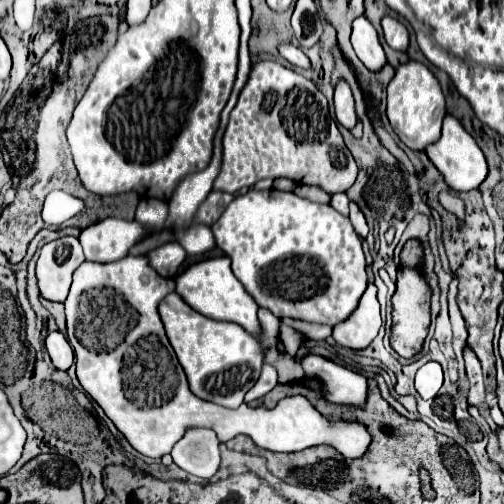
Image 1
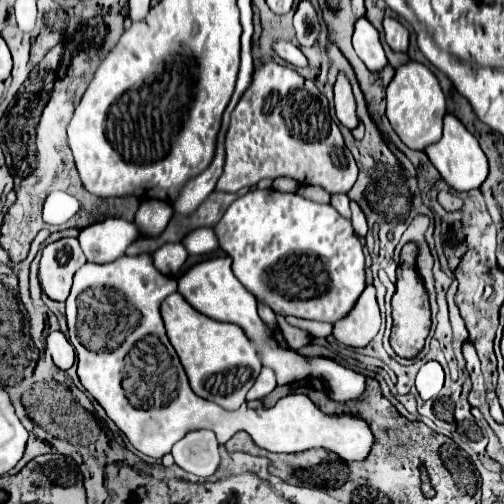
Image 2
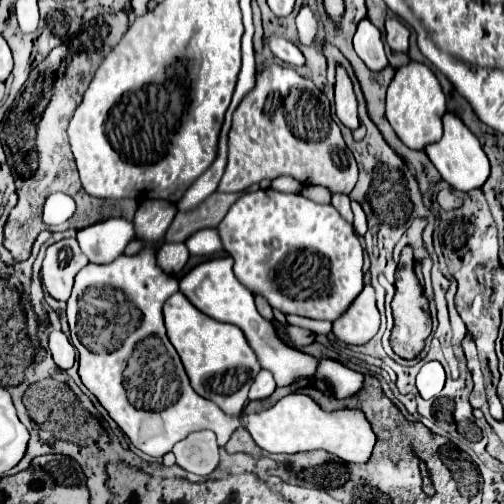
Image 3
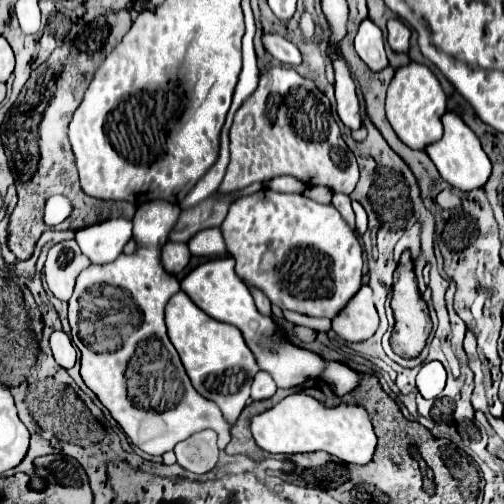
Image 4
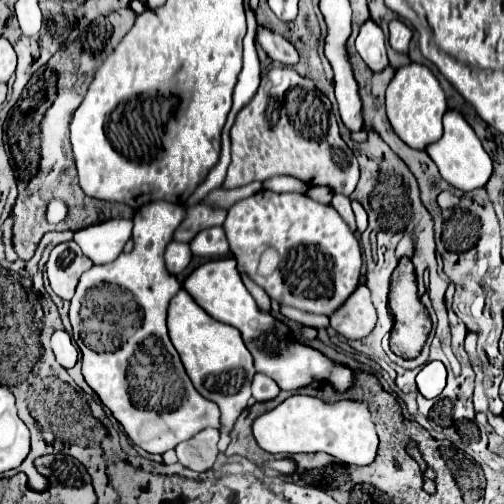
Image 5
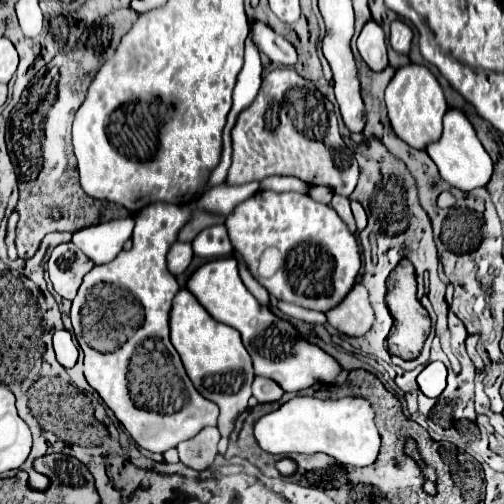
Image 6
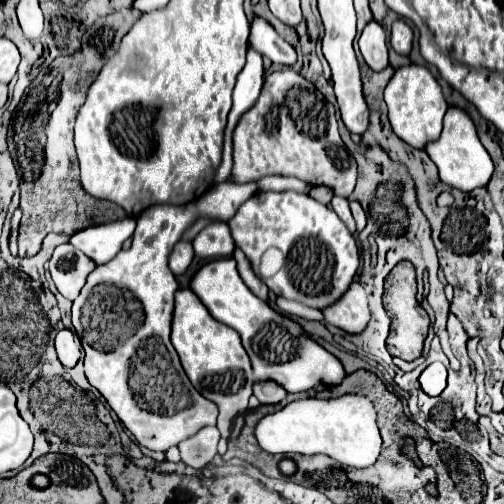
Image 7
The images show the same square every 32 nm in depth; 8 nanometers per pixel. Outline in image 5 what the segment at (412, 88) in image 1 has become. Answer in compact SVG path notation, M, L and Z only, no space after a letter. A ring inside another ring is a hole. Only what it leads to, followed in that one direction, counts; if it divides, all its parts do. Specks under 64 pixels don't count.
M408 64L396 70L396 76L386 90L386 114L388 120L402 142L410 148L424 150L428 144L440 140L442 136L442 116L446 112L446 98L440 82L422 64Z

